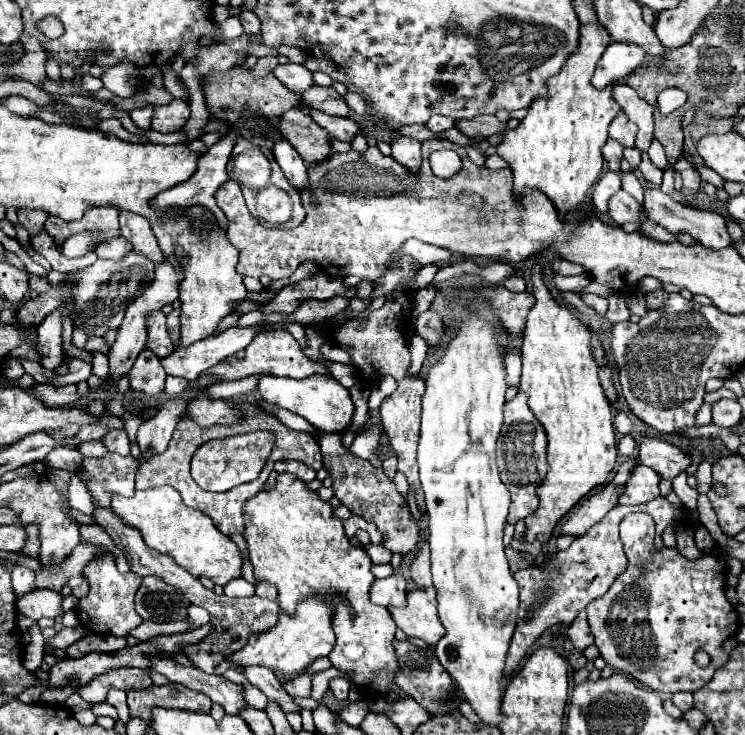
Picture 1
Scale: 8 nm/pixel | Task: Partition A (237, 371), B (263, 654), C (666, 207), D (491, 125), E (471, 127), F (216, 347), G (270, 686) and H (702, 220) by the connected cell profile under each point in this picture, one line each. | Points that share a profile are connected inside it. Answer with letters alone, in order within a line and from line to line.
A
B
C H
D E
F
G

